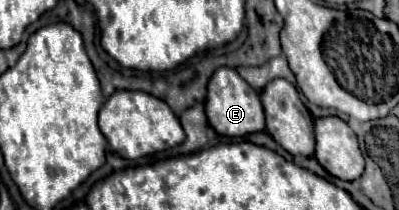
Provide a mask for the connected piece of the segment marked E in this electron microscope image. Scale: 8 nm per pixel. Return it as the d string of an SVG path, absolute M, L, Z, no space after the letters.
M219 68L207 86L207 102L205 102L205 112L209 118L209 124L215 128L217 134L229 136L229 138L243 138L253 132L263 132L265 130L265 116L261 108L261 98L257 90L249 88L245 80L237 74L233 68Z

